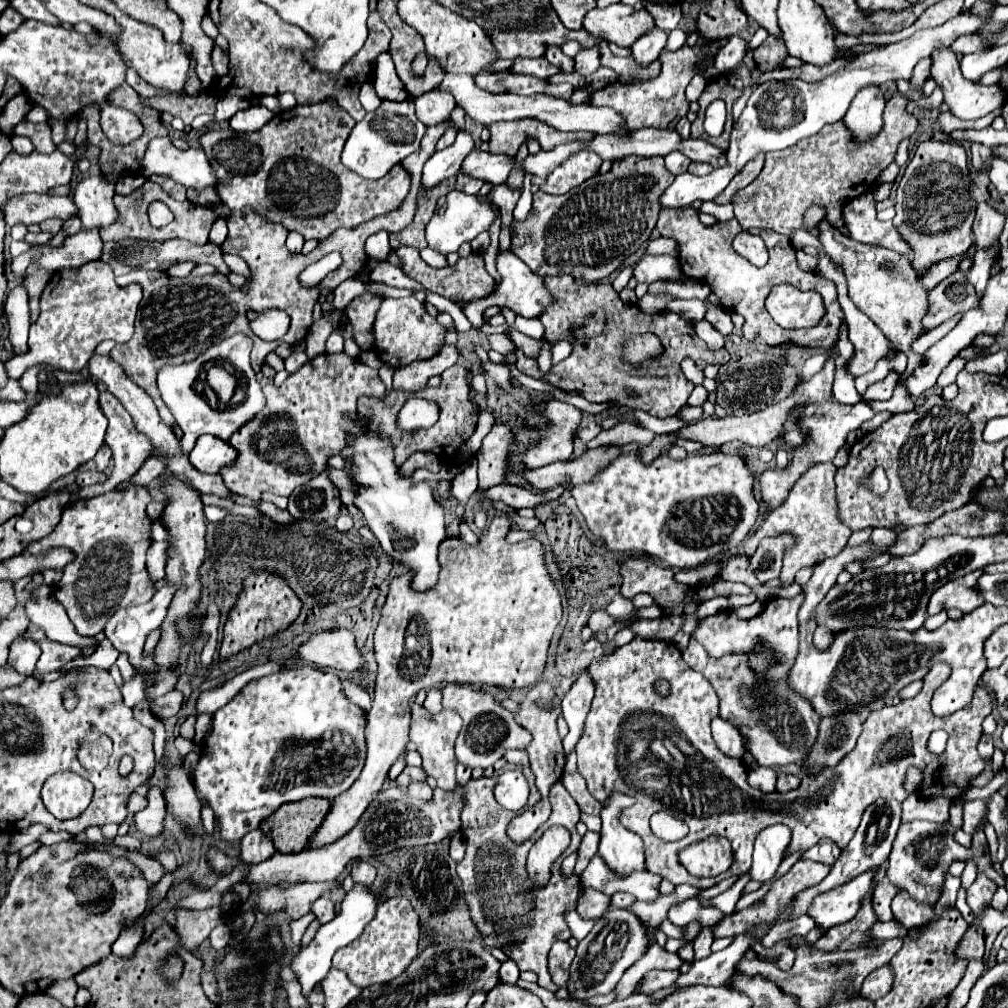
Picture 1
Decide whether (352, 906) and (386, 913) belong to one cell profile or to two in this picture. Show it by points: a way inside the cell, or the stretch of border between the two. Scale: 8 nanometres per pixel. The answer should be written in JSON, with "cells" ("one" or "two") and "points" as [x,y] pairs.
{"cells":"two","points":[[332,967],[332,959],[337,950],[348,946],[363,933],[365,926],[375,917],[378,904]]}

